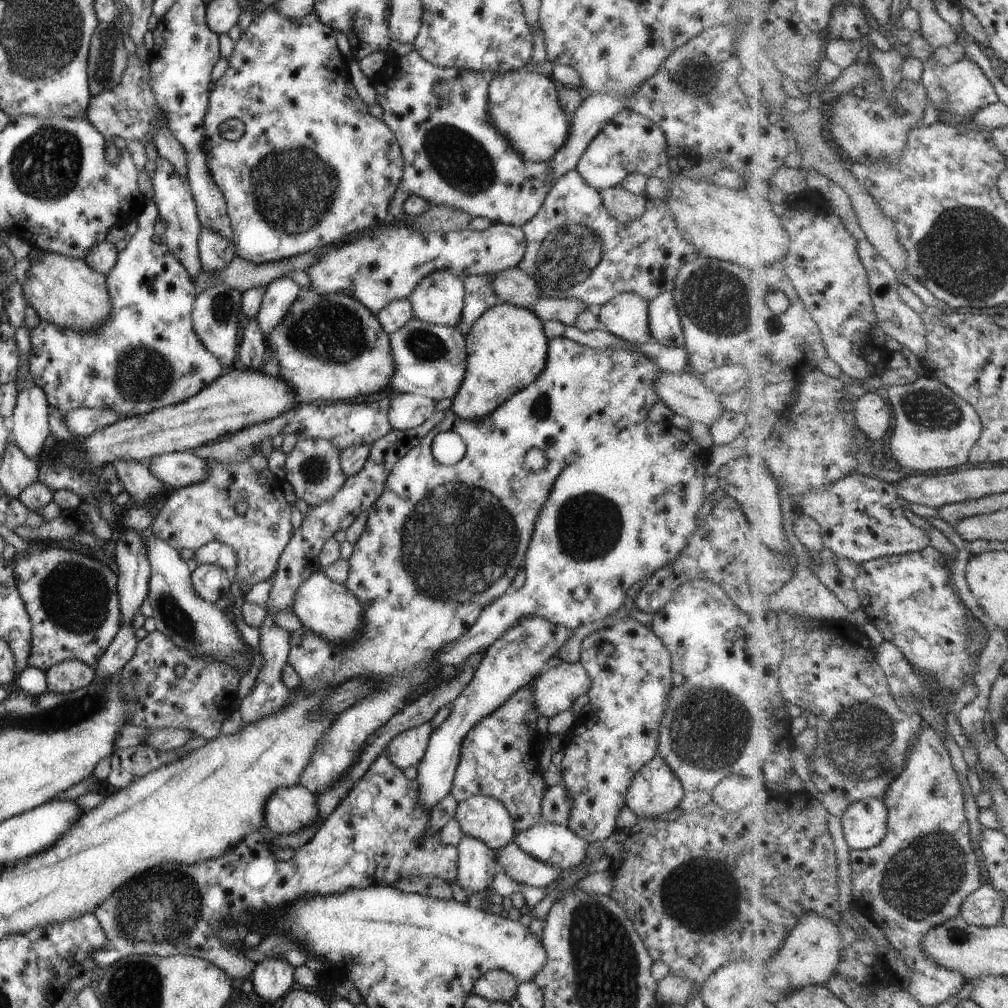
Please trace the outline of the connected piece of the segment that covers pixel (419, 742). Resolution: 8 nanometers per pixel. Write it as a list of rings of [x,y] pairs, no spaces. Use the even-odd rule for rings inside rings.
[[[430,721],[396,734],[387,744],[383,753],[401,770],[415,766],[425,754],[425,749],[432,733]]]

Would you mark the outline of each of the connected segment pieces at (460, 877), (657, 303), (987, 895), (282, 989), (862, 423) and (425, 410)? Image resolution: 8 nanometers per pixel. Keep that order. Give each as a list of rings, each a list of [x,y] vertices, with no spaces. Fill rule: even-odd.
[[[463,835],[455,848],[458,852],[456,883],[468,893],[468,896],[485,898],[487,888],[497,874],[496,851],[491,850],[486,844],[469,835]]]
[[[667,291],[648,302],[648,332],[653,341],[666,347],[683,347],[684,336],[673,295]]]
[[[985,884],[965,898],[960,914],[970,925],[994,927],[1001,923],[1003,911],[1002,894],[993,885]]]
[[[279,959],[259,961],[249,976],[252,990],[265,1002],[271,1003],[283,998],[294,983],[293,969],[291,965]]]
[[[865,393],[853,404],[857,428],[863,431],[872,441],[883,440],[893,427],[894,412],[880,394]]]
[[[411,393],[397,394],[390,400],[387,418],[389,426],[406,431],[419,426],[433,414],[435,402],[430,397]]]

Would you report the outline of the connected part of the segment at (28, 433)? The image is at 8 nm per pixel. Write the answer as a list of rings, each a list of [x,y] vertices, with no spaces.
[[[18,377],[14,384],[17,387],[16,403],[11,416],[7,420],[11,440],[25,456],[32,459],[39,458],[39,452],[42,452],[43,448],[45,448],[43,441],[50,434],[48,427],[49,405],[46,396],[33,381]]]

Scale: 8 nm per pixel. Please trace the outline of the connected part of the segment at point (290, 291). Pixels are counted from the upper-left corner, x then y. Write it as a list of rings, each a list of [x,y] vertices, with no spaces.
[[[273,279],[266,285],[257,314],[259,328],[267,336],[284,319],[285,314],[299,294],[300,286],[290,279]]]

